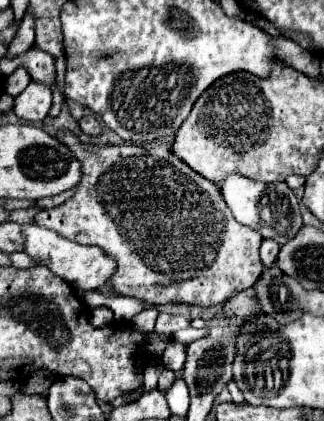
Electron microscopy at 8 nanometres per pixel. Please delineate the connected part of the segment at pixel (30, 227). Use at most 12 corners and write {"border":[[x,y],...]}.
{"border":[[22,224],[24,252],[78,290],[114,274],[98,246]]}

